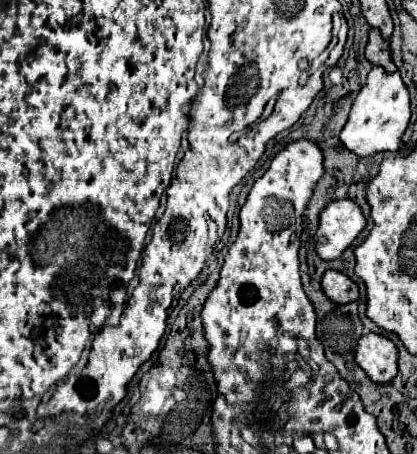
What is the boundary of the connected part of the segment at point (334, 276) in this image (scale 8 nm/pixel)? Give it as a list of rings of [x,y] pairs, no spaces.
[[[327,270],[323,274],[321,288],[325,296],[337,304],[349,304],[359,298],[357,284],[351,278],[347,278],[343,272],[337,272],[337,270]]]

